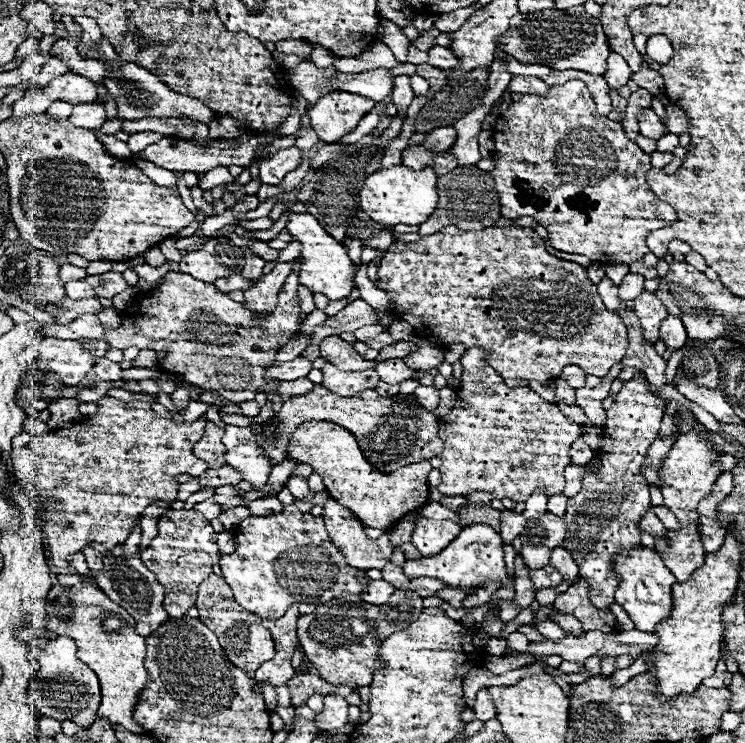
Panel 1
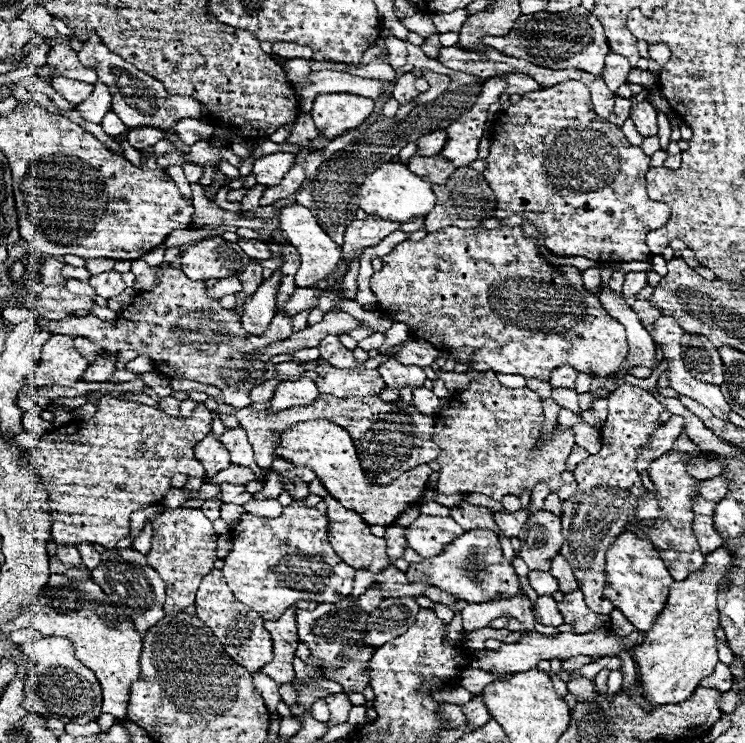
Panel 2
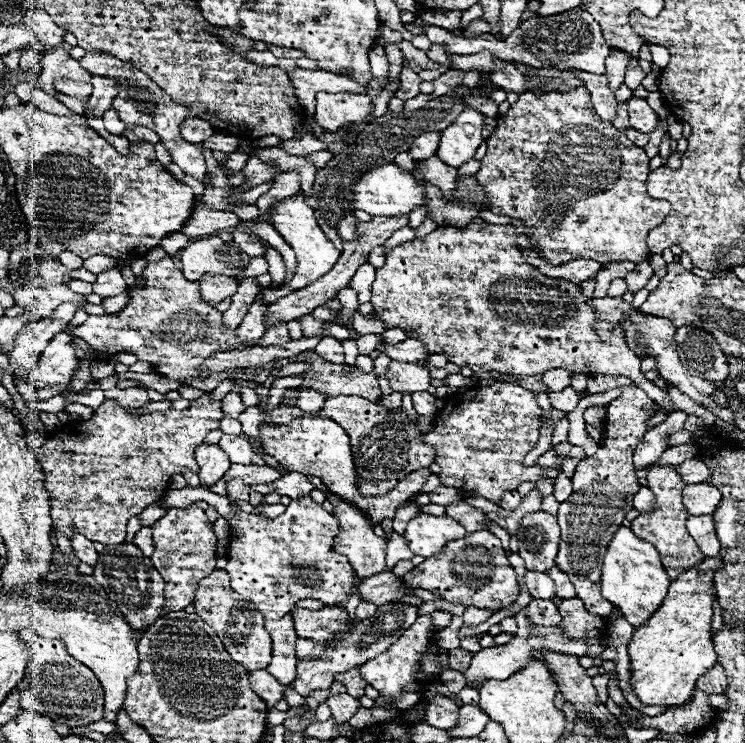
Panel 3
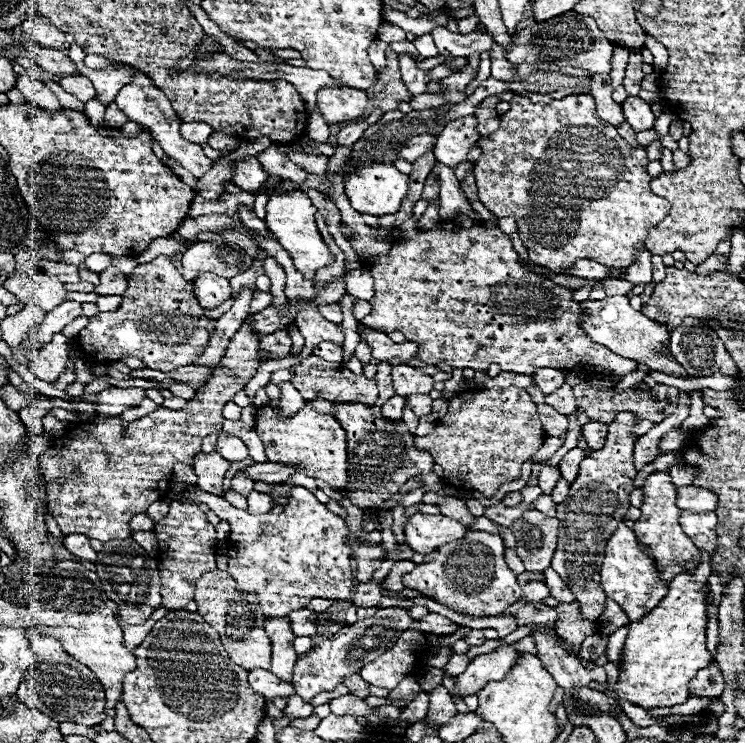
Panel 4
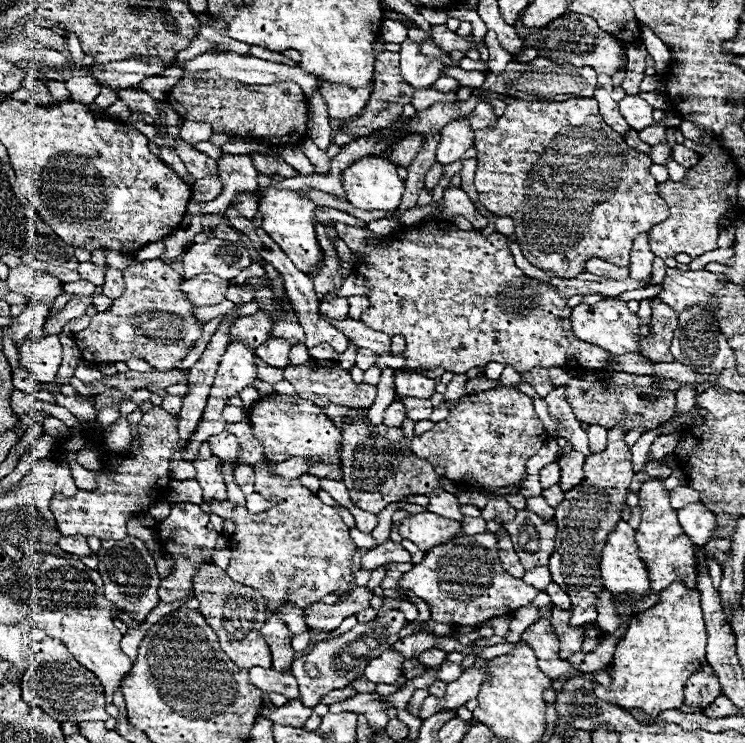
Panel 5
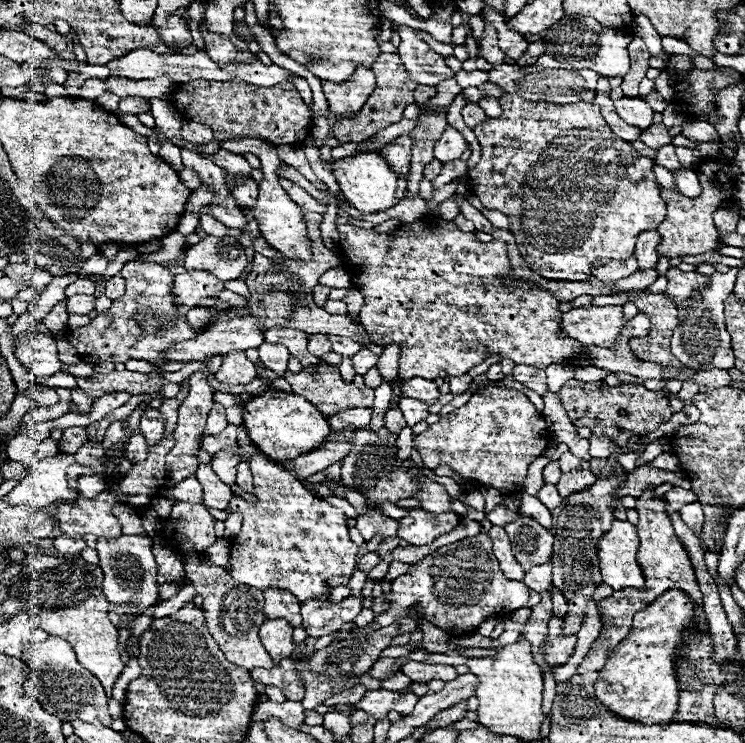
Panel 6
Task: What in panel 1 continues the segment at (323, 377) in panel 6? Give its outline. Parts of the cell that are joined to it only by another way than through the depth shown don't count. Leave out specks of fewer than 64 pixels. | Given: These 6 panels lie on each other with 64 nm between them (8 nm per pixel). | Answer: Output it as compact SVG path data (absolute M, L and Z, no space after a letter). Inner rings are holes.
M326 362L320 368L320 372L324 374L322 386L334 394L340 394L340 396L354 396L364 390L374 390L380 382L380 376L376 374L376 370L344 372L344 370L338 370L334 364Z

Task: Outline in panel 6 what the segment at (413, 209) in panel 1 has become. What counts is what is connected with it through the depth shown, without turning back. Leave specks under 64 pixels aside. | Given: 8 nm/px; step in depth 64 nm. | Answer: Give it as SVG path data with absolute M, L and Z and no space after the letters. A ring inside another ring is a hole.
M368 152L368 154L356 154L350 158L334 160L332 172L334 172L336 182L340 184L348 204L354 206L358 212L374 214L374 212L388 210L396 204L396 182L398 182L398 178L392 170L388 170L388 166L380 154Z

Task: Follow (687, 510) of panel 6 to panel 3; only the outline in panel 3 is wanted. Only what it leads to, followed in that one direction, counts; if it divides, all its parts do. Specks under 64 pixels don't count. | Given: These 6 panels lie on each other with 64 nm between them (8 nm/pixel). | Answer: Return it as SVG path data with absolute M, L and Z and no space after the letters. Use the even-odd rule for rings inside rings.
M712 514L706 516L688 516L686 520L686 530L692 534L694 542L702 550L704 556L718 556L720 552L720 542L714 532L714 518Z

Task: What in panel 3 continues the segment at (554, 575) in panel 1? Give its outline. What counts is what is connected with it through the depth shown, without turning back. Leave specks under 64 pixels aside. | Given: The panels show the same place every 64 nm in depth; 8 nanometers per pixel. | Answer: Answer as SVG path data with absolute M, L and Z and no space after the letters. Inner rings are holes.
M527 571L525 580L532 598L554 598L554 582L546 573Z

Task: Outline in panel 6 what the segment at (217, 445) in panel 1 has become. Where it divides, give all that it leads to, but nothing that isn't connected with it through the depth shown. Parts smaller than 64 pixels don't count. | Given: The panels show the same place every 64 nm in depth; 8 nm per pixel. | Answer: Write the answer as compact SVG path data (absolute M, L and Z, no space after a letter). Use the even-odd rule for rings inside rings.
M200 464L196 472L202 488L204 488L204 506L216 510L228 510L228 502L232 498L232 490L214 474L210 464Z

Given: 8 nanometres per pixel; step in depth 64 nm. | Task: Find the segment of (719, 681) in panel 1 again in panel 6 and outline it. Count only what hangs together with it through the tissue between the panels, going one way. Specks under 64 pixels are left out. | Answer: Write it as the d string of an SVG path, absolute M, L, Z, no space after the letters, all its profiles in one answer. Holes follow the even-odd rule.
M704 686L698 692L682 692L680 694L680 702L678 702L678 710L672 716L672 722L694 722L694 724L716 724L716 716L714 716L714 694L716 688L714 686Z

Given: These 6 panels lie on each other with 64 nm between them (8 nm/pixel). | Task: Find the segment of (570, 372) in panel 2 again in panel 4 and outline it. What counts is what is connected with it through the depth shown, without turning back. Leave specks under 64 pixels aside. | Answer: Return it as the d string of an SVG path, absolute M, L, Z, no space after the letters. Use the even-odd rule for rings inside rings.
M540 368L532 374L534 384L544 392L544 394L552 394L554 390L558 390L564 384L564 372L562 370L554 370L554 368Z

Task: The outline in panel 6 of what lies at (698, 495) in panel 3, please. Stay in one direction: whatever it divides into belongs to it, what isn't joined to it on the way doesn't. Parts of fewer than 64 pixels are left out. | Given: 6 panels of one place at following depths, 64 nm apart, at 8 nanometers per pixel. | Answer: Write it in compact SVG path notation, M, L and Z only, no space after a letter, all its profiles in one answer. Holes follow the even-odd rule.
M674 486L670 488L666 494L664 494L666 502L674 508L674 510L680 510L682 506L686 506L688 502L696 502L696 494L692 490L684 490L680 486Z

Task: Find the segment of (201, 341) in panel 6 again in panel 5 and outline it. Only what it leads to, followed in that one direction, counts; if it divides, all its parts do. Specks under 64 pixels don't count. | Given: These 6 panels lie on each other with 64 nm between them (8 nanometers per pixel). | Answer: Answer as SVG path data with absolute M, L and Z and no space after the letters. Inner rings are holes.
M256 312L250 316L242 316L240 320L232 322L228 342L244 342L246 346L258 348L262 342L268 340L268 334L272 330L272 314L270 312Z

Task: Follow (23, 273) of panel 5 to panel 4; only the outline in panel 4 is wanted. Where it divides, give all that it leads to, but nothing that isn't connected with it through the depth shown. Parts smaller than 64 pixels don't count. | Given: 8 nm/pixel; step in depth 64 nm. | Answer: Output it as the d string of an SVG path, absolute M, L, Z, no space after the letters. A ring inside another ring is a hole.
M14 270L4 282L4 288L10 290L22 304L32 302L46 312L66 300L66 290L58 278L34 270Z

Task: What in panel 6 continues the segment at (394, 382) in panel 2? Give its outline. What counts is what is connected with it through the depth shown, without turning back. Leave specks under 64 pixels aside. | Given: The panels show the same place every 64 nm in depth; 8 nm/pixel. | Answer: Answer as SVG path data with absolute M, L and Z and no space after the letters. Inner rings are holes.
M426 378L404 380L400 388L402 388L404 396L416 398L416 400L422 400L422 402L428 402L428 404L436 404L438 396L440 396L438 384L434 384L432 380L426 380Z

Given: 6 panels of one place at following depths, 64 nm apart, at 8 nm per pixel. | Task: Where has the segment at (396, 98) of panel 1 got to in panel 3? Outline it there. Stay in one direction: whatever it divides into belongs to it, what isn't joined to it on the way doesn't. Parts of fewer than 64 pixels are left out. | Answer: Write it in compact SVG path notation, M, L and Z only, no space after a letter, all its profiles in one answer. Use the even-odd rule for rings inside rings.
M408 60L402 62L402 74L400 74L400 90L396 92L396 98L402 98L402 100L408 100L408 98L414 98L420 94L420 82L422 78L408 68Z

